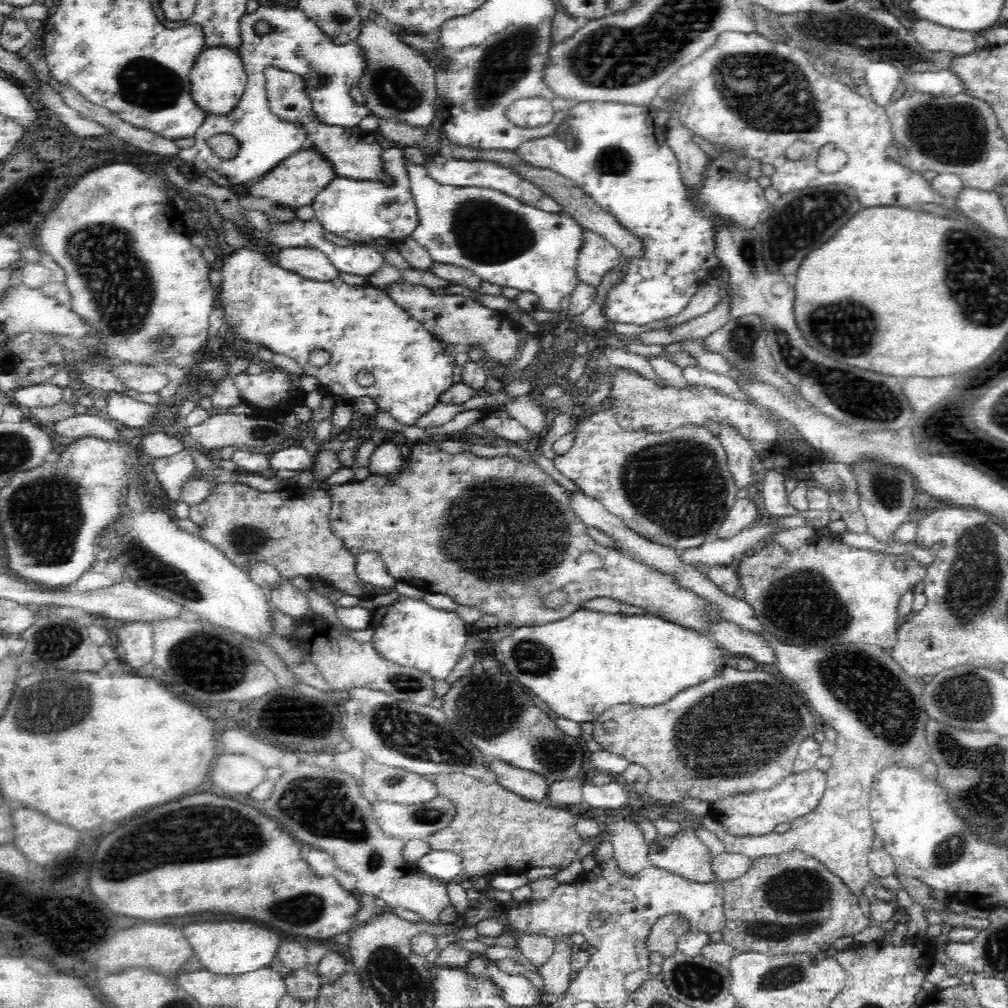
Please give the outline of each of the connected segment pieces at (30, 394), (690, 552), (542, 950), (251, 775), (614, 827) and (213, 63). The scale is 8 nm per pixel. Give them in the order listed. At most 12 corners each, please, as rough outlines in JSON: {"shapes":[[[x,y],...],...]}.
{"shapes":[[[50,380],[14,391],[26,411],[61,403],[62,390]],[[758,525],[682,550],[690,564],[730,564],[783,529]],[[503,924],[502,934],[536,968],[553,952],[553,938]],[[246,754],[216,760],[212,780],[226,792],[250,794],[268,772]],[[636,822],[603,829],[619,868],[636,874],[650,865],[648,842]],[[202,51],[188,77],[202,118],[229,115],[247,87],[239,55]]]}

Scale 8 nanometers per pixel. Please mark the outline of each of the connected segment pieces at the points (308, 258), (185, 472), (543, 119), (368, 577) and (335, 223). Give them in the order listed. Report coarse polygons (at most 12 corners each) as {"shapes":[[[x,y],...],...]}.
{"shapes":[[[315,247],[282,249],[276,265],[311,280],[340,273]],[[183,448],[155,459],[153,471],[168,497],[178,503],[180,484],[198,468]],[[519,98],[504,112],[517,127],[552,120],[544,98]],[[366,550],[354,556],[360,580],[376,588],[394,586],[381,554]],[[385,148],[391,187],[337,176],[314,196],[329,233],[401,242],[418,220],[404,150]]]}

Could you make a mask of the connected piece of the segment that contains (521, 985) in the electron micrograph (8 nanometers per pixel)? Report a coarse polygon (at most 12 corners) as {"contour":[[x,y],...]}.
{"contour":[[485,959],[486,973],[512,1006],[539,1003],[539,989]]}

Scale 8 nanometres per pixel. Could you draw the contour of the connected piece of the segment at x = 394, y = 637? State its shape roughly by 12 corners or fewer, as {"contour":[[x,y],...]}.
{"contour":[[399,596],[373,611],[372,643],[398,666],[446,680],[472,627]]}

